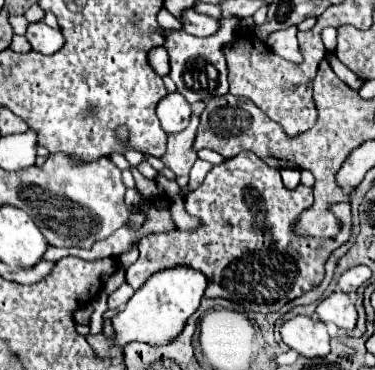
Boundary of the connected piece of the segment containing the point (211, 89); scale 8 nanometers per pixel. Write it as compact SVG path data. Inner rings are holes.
M223 19L221 21L221 31L217 31L217 35L211 37L193 37L185 31L167 31L167 41L165 41L165 49L169 51L169 59L171 59L171 73L169 77L175 81L177 91L189 101L189 103L197 103L197 101L209 101L217 95L225 95L229 91L227 87L227 63L225 63L225 55L223 55L223 47L227 43L231 43L231 39L237 35L239 31L239 21L237 19Z

